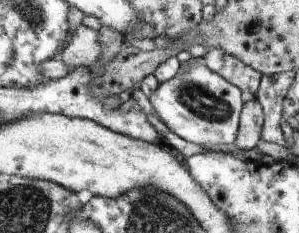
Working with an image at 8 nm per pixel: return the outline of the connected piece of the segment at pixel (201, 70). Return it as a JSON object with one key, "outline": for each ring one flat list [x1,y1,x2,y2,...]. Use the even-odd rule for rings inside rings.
{"outline":[[201,57,195,58,187,68,180,68,171,80,159,84,149,101,157,112,157,117,177,136,198,145,215,146,235,143,245,104,242,91,213,70,209,70]]}

